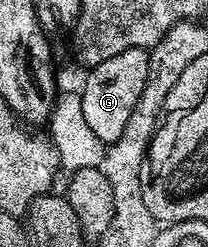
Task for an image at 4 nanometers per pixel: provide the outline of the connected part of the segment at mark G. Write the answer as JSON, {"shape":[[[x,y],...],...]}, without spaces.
{"shape":[[[142,46],[125,48],[125,52],[117,52],[117,56],[109,56],[109,60],[86,71],[87,79],[84,80],[83,91],[78,97],[81,100],[81,112],[85,112],[85,120],[89,128],[93,128],[93,136],[97,136],[97,140],[110,144],[125,132],[125,124],[141,100],[141,92],[145,92],[150,59],[150,53]]]}

